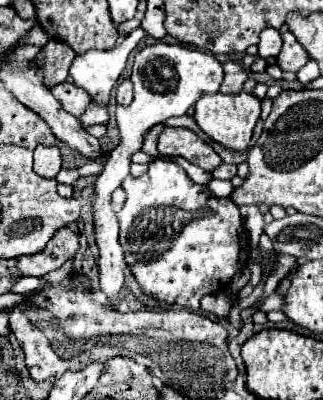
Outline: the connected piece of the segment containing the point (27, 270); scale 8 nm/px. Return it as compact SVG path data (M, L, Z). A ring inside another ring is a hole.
M63 227L51 237L51 241L47 243L47 247L43 251L39 251L35 255L23 255L17 259L19 275L43 277L45 273L51 273L51 271L59 269L65 261L73 259L77 249L79 249L77 235L69 227Z

